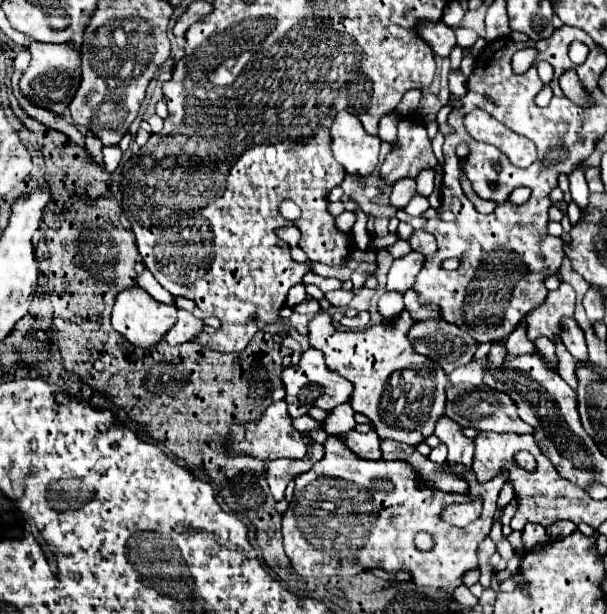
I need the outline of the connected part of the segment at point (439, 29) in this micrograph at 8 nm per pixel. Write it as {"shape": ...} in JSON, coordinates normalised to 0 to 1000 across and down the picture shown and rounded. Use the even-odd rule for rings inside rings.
{"shape":[[[697,36],[697,39],[690,42],[690,55],[694,55],[694,62],[700,62],[700,68],[713,78],[717,91],[727,91],[727,94],[736,94],[736,91],[743,88],[746,75],[753,72],[750,52],[746,52],[740,42],[733,42],[730,36],[720,36],[720,39],[713,39],[713,36]]]}

